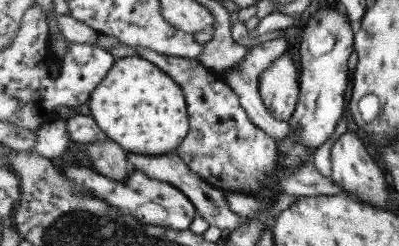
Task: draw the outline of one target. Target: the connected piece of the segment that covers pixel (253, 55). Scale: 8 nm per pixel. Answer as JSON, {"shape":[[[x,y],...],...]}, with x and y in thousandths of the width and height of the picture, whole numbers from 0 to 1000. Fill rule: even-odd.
{"shape":[[[709,150],[662,167],[657,179],[637,183],[622,207],[617,224],[619,240],[614,240],[594,280],[569,280],[556,293],[559,317],[576,346],[576,358],[599,386],[602,423],[617,443],[629,492],[642,500],[659,533],[667,533],[677,557],[684,557],[684,565],[692,565],[697,577],[722,561],[722,549],[732,541],[732,508],[719,492],[694,484],[672,447],[652,382],[652,321],[659,293],[664,293],[669,276],[679,276],[684,256],[694,252],[694,244],[717,215],[714,199],[719,199],[719,167],[714,167]]]}

